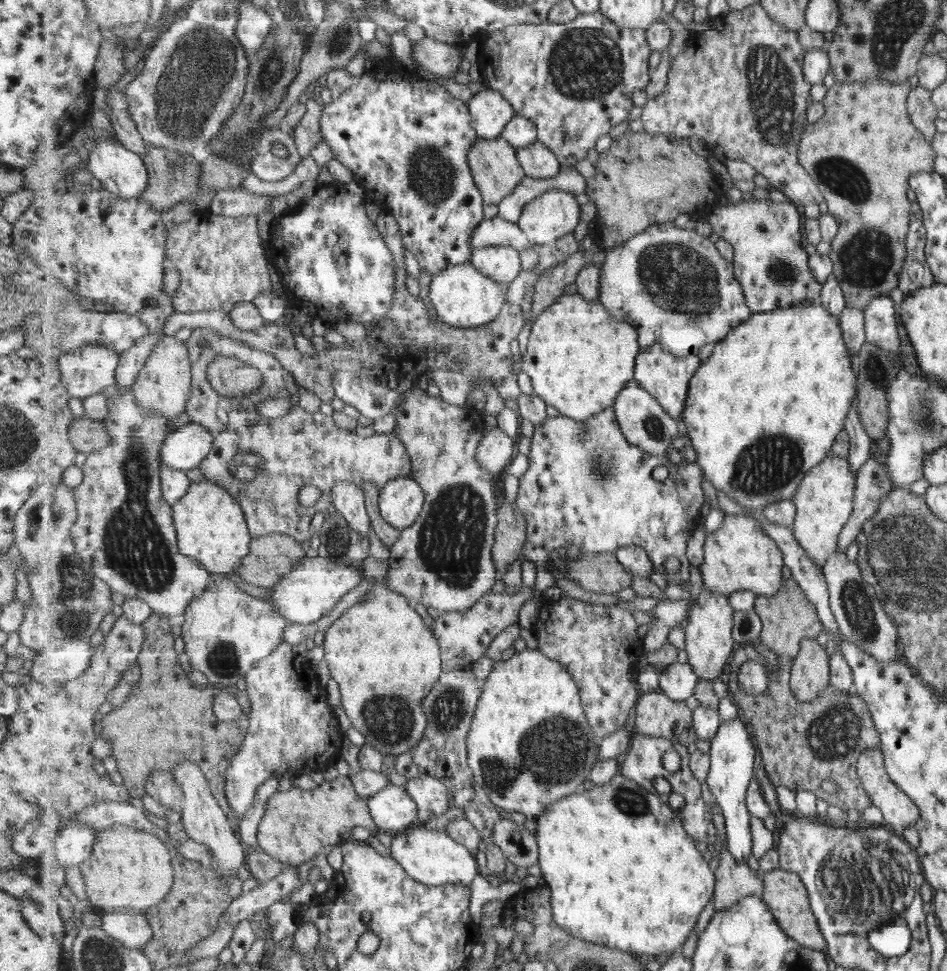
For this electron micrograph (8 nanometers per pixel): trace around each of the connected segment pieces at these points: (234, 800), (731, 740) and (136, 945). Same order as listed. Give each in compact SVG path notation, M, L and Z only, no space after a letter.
M283 641L275 652L259 661L246 674L246 689L252 706L249 713L250 728L239 753L231 759L231 765L226 774L226 798L240 822L254 806L256 794L263 782L276 778L284 772L292 777L325 772L329 766L335 765L340 756L343 733L339 729L335 709L327 704L324 689L319 687L319 678L316 678L313 673L314 667L295 654L291 645Z
M735 718L733 722L722 721L718 733L713 738L710 757L711 768L706 784L711 790L714 800L722 809L726 821L726 838L728 850L735 856L737 863L747 863L754 852L754 835L751 827L752 815L748 810L747 792L753 776L755 776L755 748L749 736L747 726L742 718Z
M141 912L134 914L108 914L103 918L103 930L107 931L109 937L119 940L131 949L142 950L153 940L155 931L148 921L147 914Z

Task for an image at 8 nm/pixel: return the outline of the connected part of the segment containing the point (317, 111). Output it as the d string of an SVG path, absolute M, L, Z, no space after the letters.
M313 97L305 98L304 102L303 116L293 129L297 150L299 150L301 158L310 156L311 151L323 142L323 137L325 137L321 131L324 105L319 104Z

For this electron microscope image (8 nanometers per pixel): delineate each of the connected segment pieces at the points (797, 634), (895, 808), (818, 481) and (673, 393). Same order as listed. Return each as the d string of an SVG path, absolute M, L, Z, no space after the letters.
M795 578L784 580L782 588L777 595L759 595L756 601L756 612L762 618L764 624L759 645L765 650L774 651L782 657L795 658L802 648L803 639L815 639L823 629L822 619L813 602L807 598L806 592L802 590Z
M880 747L862 753L859 776L874 806L882 812L886 827L900 832L918 821L918 808L887 774L886 760Z
M829 454L822 464L807 473L797 486L795 496L790 498L795 502L793 536L820 567L824 567L828 558L838 550L839 535L854 512L857 484L858 474L855 474L848 460Z
M656 345L649 351L641 350L636 362L634 380L661 403L662 407L675 420L683 421L683 412L685 412L689 399L690 385L700 366L701 362L696 355L679 357L665 351L660 345Z

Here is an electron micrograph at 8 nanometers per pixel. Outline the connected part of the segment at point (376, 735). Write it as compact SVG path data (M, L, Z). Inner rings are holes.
M375 580L362 600L347 609L324 633L324 658L330 676L339 682L343 700L352 724L366 736L366 742L384 756L399 756L419 746L426 736L429 717L423 700L442 676L442 647L433 630L425 624L421 614L413 608L405 595L389 589L384 581Z

